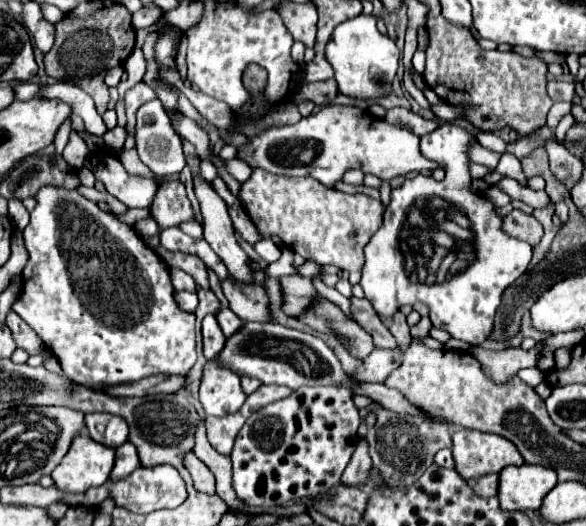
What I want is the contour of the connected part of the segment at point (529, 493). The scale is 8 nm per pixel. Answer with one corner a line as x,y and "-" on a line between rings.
522,464
522,466
506,466
500,472
498,500
504,510
538,510
542,498
556,486
556,472
552,468
540,468
540,464

